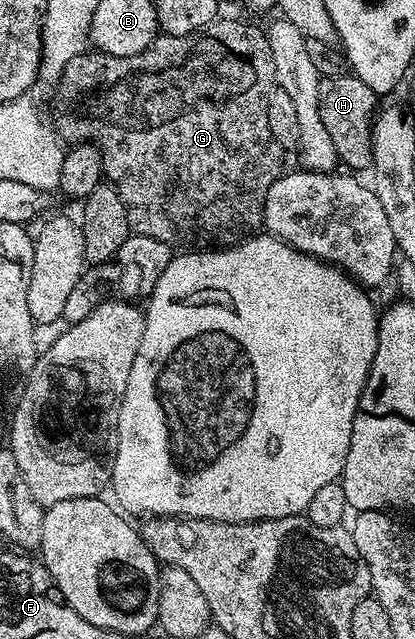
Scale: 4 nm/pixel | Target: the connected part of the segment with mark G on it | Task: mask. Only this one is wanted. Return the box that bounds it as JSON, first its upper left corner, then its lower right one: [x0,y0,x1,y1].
[52,17,284,249]

